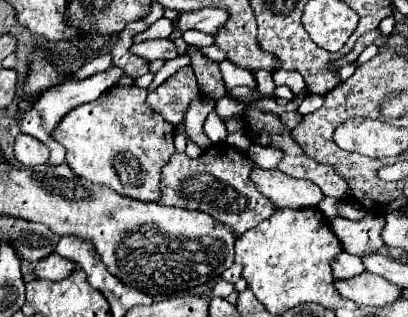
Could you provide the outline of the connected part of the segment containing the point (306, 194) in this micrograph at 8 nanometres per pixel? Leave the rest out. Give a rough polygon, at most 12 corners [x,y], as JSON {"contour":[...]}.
{"contour":[[255,162],[251,178],[275,208],[315,208],[323,200],[313,182]]}

